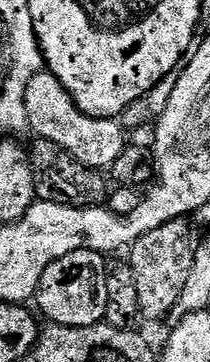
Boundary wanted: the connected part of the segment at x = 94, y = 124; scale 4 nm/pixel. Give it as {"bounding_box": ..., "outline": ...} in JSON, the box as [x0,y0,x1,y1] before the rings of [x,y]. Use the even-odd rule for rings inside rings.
{"bounding_box":[26,72,126,170],"outline":[[[40,72],[30,82],[26,92],[26,110],[28,111],[28,125],[31,131],[41,140],[49,140],[62,150],[66,150],[78,162],[97,170],[108,170],[116,160],[126,151],[124,145],[124,128],[119,119],[103,120],[88,116],[76,107],[59,81],[51,72]]]}

